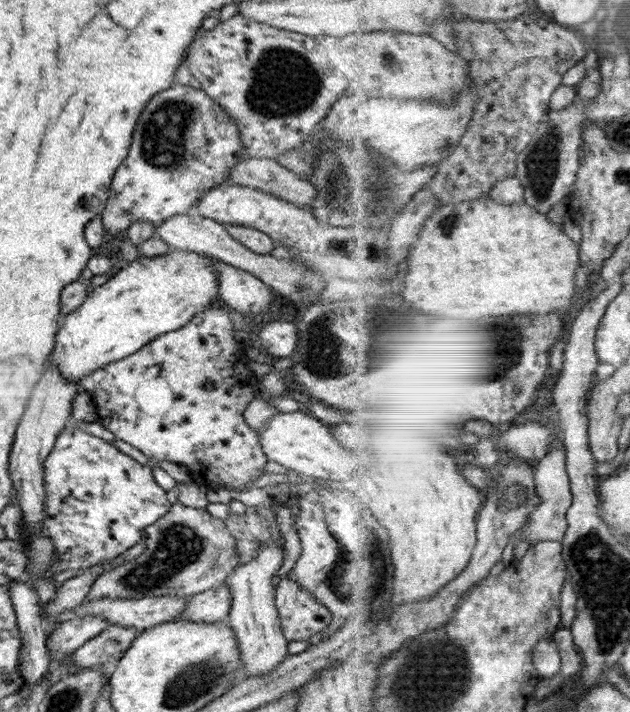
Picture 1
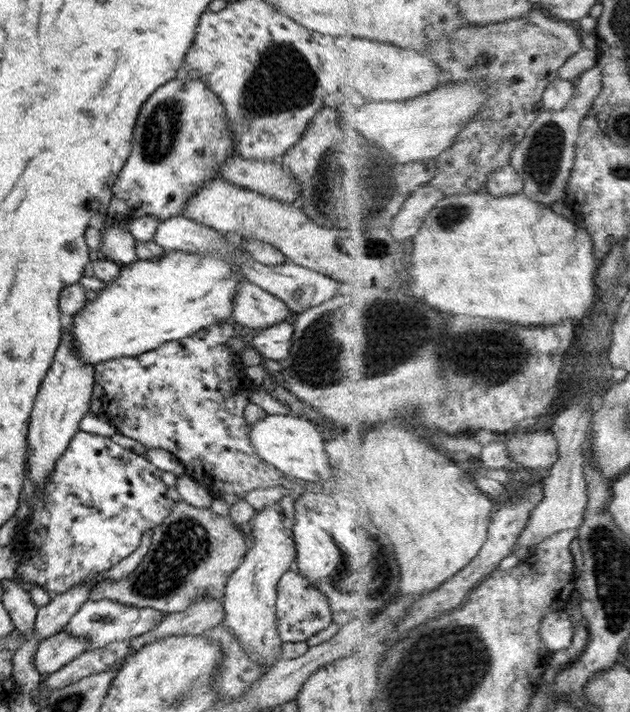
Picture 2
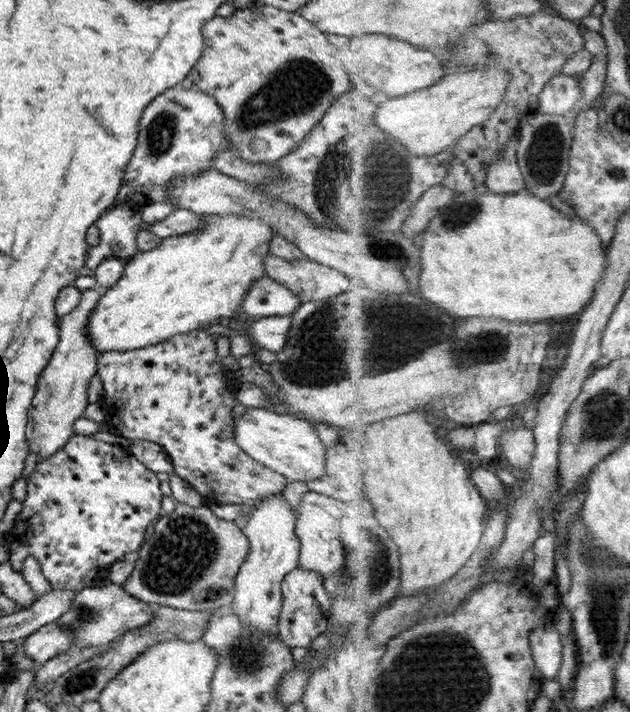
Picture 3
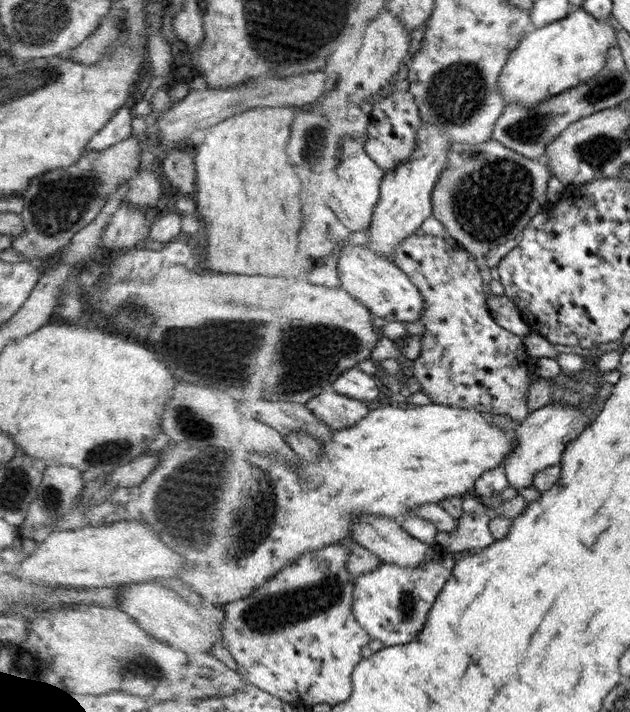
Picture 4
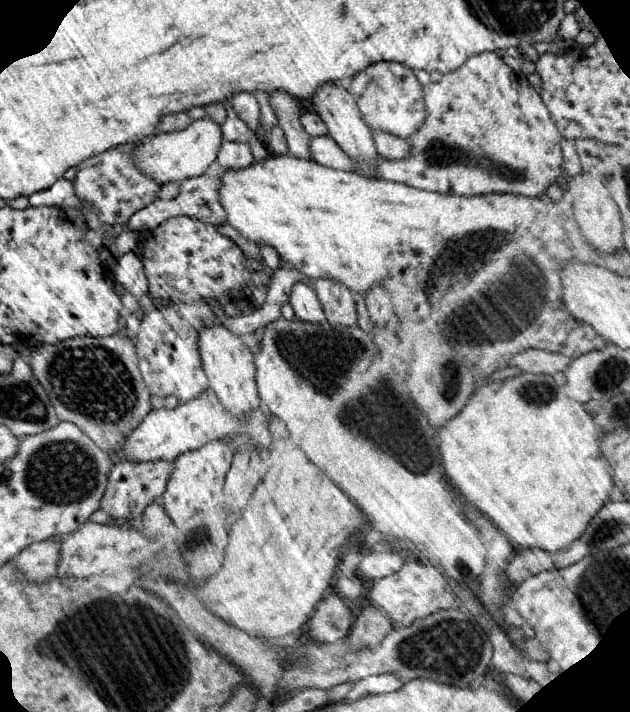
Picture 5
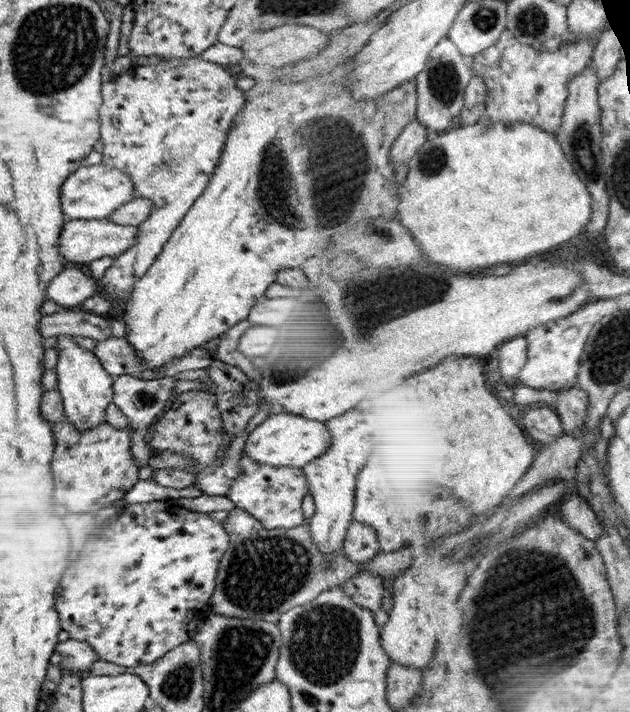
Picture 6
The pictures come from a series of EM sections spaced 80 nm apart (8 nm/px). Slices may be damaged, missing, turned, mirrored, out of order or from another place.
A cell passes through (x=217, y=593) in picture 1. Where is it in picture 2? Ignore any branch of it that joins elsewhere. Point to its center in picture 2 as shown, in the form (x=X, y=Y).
(x=206, y=614)

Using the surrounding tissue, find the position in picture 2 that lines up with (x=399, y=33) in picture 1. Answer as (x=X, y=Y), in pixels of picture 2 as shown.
(x=386, y=41)

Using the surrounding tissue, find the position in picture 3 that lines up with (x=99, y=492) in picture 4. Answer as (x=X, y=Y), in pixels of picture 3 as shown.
(x=466, y=172)

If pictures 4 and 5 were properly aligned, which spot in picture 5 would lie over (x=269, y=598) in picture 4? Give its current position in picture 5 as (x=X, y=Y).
(x=498, y=183)

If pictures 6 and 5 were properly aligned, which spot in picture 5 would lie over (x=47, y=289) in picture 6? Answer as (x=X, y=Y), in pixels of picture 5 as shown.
(x=269, y=82)

